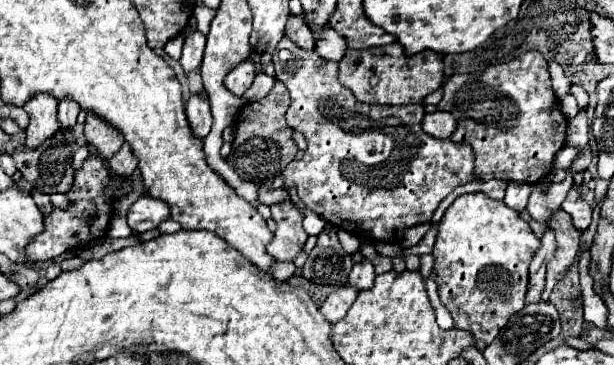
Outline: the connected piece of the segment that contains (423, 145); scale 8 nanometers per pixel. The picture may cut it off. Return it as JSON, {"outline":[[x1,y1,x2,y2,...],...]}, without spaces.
{"outline":[[288,37,278,43,272,61,276,67,276,79,282,81,292,95,286,121,308,141,304,157,288,163,282,173,286,189,296,185,298,197,306,203,306,207,322,215,332,225,342,227,362,239,400,243,404,229,430,221,438,203,454,187,478,181,474,175,474,153,470,145,456,145,450,139,442,141,426,135,420,127,420,105,392,107,356,101,352,91,338,81,338,63,322,59,316,51,296,47,296,43]]}

